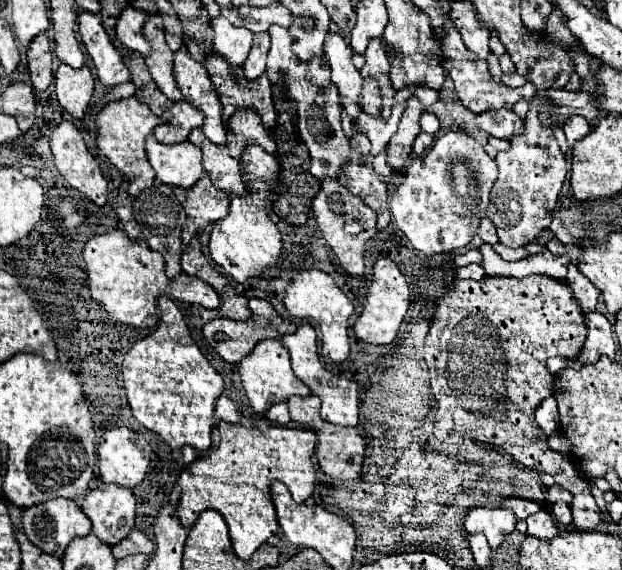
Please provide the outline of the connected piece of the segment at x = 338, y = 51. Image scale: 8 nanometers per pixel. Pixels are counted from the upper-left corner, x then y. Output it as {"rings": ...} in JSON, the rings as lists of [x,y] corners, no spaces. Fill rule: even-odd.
{"rings":[[[331,33],[331,37],[327,37],[325,57],[331,65],[331,81],[337,85],[337,89],[341,93],[341,103],[343,103],[345,111],[349,113],[351,119],[357,119],[359,113],[363,111],[359,105],[363,77],[351,63],[353,53],[351,53],[345,37],[341,37],[339,33]]]}

